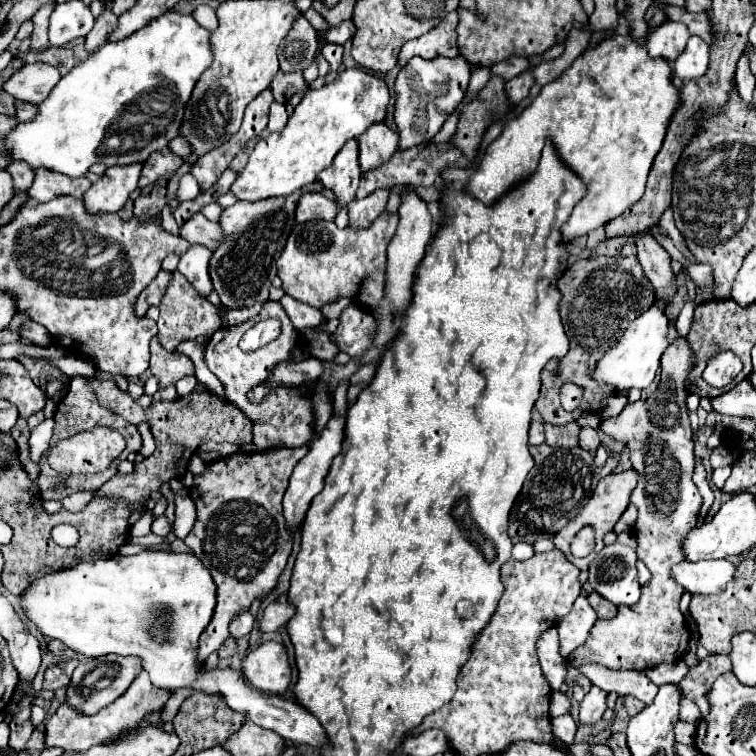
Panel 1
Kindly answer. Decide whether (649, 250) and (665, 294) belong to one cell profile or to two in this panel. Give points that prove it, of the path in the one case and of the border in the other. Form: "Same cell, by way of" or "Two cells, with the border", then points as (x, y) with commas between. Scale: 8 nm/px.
Same cell, by way of (667, 291)

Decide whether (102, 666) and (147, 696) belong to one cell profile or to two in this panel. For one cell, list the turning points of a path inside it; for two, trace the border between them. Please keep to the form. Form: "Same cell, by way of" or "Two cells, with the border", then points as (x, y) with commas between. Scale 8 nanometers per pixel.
Two cells, with the border (99, 712), (101, 709), (111, 705), (113, 701), (119, 699), (142, 670)

